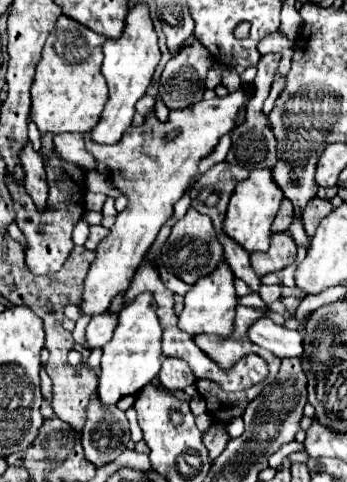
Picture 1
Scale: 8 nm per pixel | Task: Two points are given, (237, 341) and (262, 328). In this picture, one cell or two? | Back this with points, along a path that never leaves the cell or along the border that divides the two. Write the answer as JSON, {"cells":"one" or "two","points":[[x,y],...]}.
{"cells":"two","points":[[264,316],[260,319],[257,319],[247,329],[247,337],[253,343],[255,343],[255,345],[260,345],[263,349],[266,349],[267,353]]}

